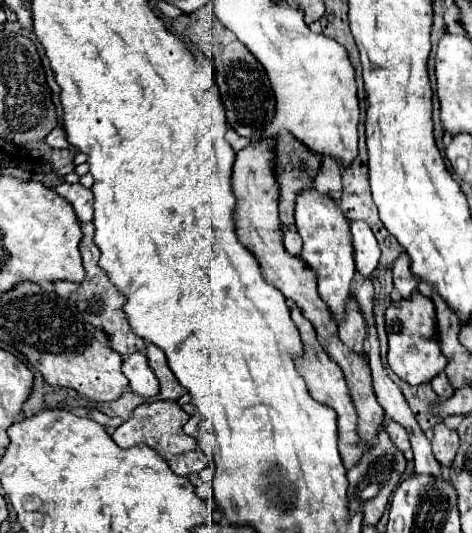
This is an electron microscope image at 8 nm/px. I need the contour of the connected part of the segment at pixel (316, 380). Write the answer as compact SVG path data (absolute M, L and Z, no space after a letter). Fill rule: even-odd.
M293 303L291 305L291 317L301 333L301 343L303 343L303 353L301 355L295 355L295 363L297 363L297 371L299 375L305 379L307 383L307 389L311 393L313 399L329 405L335 409L337 413L337 425L339 425L339 441L341 443L359 443L359 435L357 435L357 413L355 413L355 407L353 407L353 401L351 401L351 395L347 391L347 383L345 383L345 377L341 373L341 367L337 363L333 363L333 359L325 353L325 349L321 347L321 343L317 341L317 333L311 325L309 319L303 317L303 313L297 309L297 305Z

